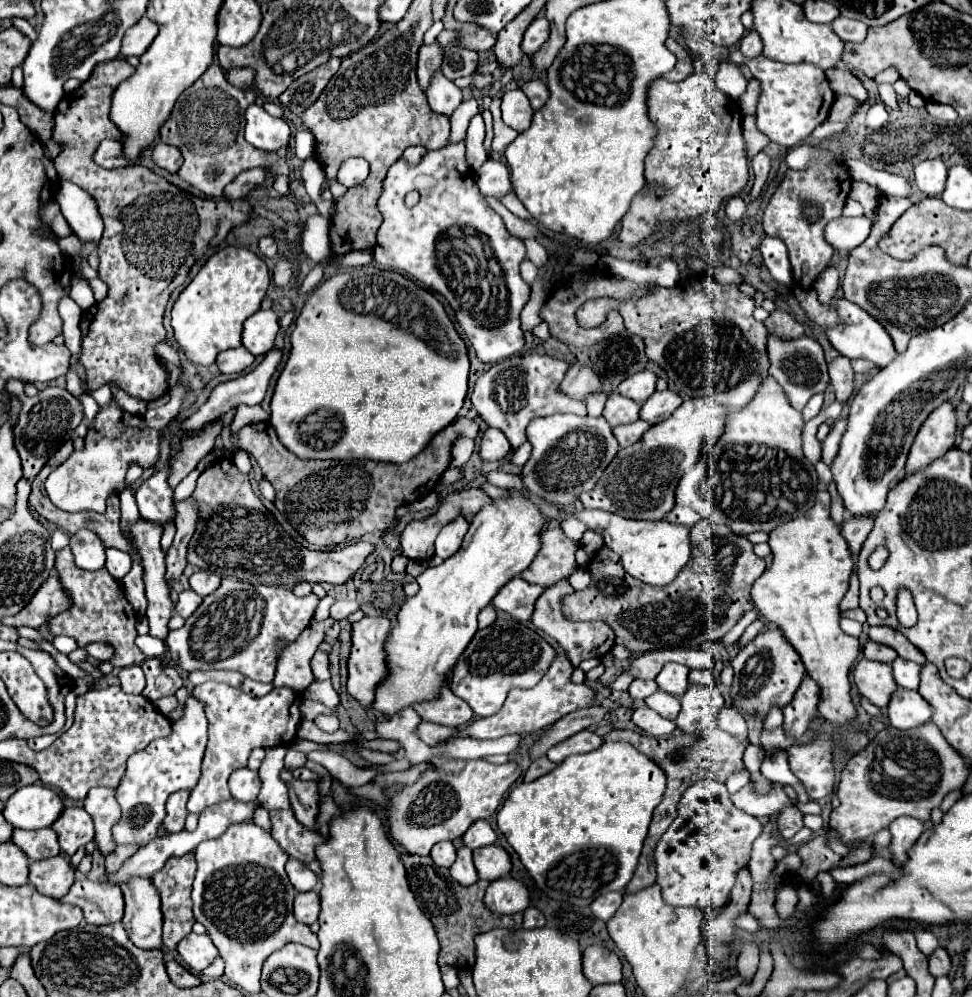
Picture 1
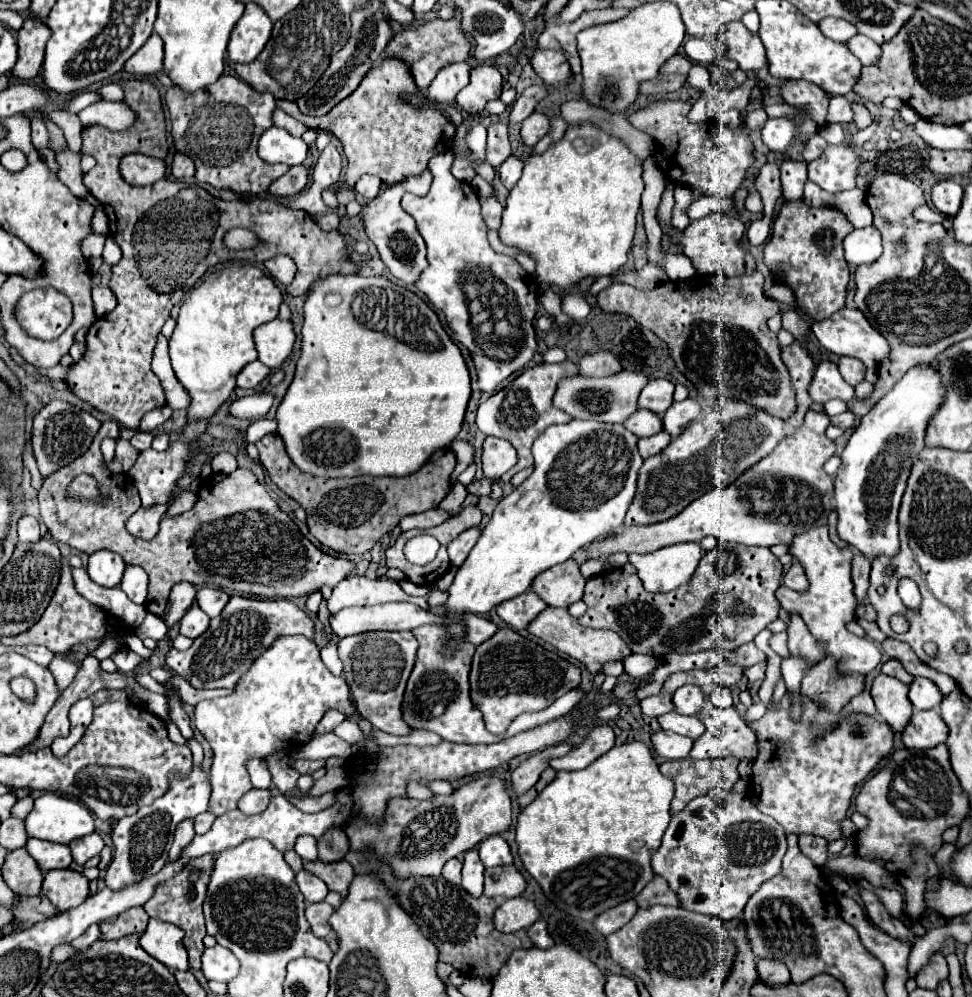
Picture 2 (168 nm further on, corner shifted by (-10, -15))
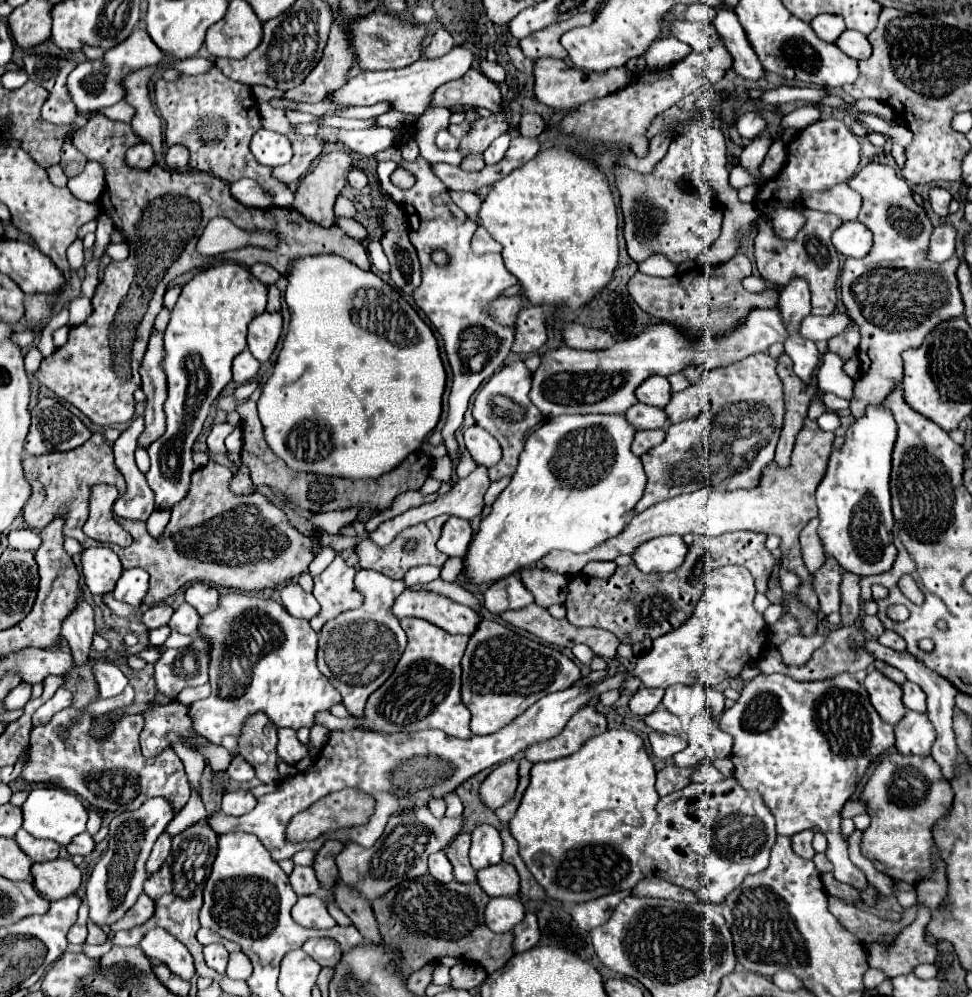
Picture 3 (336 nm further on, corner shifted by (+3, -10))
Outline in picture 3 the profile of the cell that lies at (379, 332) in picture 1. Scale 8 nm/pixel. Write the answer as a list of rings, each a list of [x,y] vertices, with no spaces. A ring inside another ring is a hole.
[[[318,255],[318,257],[298,259],[298,263],[294,263],[294,271],[288,275],[286,305],[290,311],[288,335],[278,355],[274,373],[264,385],[262,395],[258,399],[258,413],[270,449],[294,471],[308,471],[308,473],[322,473],[322,475],[350,477],[350,479],[374,479],[384,475],[386,471],[392,471],[394,467],[398,467],[398,463],[402,463],[402,459],[406,459],[410,453],[420,449],[426,435],[436,427],[442,413],[446,369],[440,359],[440,347],[432,329],[418,317],[412,305],[394,287],[384,283],[372,271],[362,271],[338,255]]]

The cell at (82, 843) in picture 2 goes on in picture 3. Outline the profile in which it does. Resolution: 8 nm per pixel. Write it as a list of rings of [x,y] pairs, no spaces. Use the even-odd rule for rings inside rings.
[[[80,833],[78,837],[74,837],[68,845],[66,845],[70,855],[88,855],[94,849],[94,841],[88,833]]]

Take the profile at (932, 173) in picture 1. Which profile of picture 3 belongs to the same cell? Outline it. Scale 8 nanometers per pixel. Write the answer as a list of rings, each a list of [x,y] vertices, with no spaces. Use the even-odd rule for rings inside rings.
[[[932,187],[928,197],[930,197],[930,205],[932,205],[934,213],[948,215],[948,203],[952,201],[952,195],[950,195],[948,189],[944,189],[944,187]]]

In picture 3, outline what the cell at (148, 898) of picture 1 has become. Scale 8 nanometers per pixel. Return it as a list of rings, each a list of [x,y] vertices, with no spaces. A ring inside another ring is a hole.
[[[154,927],[150,929],[142,941],[140,941],[140,949],[150,957],[150,959],[158,959],[164,965],[168,965],[168,969],[172,973],[176,973],[178,977],[190,981],[194,975],[194,961],[192,955],[188,953],[188,949],[174,939],[168,931],[164,931],[162,927]]]

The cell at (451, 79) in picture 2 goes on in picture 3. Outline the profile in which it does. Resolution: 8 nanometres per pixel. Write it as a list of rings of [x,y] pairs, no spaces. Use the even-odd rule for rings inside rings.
[[[438,29],[434,35],[432,35],[432,43],[424,49],[424,59],[438,59],[442,55],[446,55],[450,49],[452,49],[454,41],[450,37],[450,33],[446,33],[444,29]]]

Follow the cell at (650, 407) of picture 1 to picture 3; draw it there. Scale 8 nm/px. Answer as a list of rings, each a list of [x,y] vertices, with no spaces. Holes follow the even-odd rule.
[[[690,385],[680,393],[672,393],[670,403],[664,407],[668,423],[680,423],[690,417],[698,417],[700,411],[708,405],[708,397],[700,391],[698,385]]]

